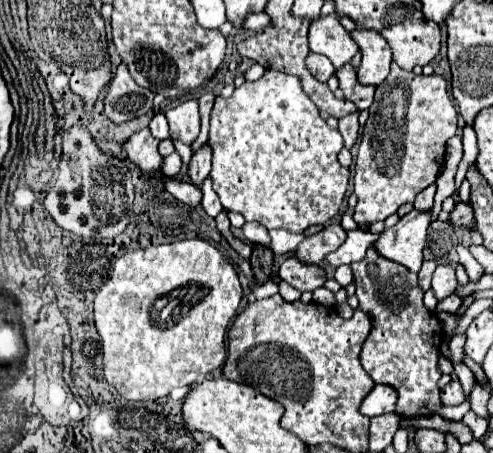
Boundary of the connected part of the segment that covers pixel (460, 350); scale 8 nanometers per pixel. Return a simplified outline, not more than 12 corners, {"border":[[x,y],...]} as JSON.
{"border":[[466,333],[451,339],[450,350],[453,362],[463,362]]}

